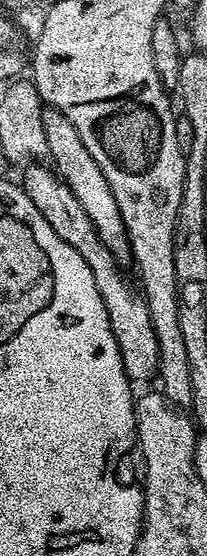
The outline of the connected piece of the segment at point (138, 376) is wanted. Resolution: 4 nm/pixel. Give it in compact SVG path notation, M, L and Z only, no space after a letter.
M52 169L29 170L22 178L19 178L19 182L27 192L31 204L35 204L35 208L39 208L43 220L47 220L47 224L51 224L51 228L55 228L59 240L67 240L67 244L71 244L71 248L75 248L79 252L79 256L83 256L83 260L87 260L87 268L91 268L91 276L95 276L95 288L99 288L99 296L103 296L103 308L107 308L107 316L111 320L111 332L115 332L115 340L119 344L119 356L123 360L125 375L129 377L130 383L145 382L149 377L152 379L156 375L159 364L159 344L155 338L155 328L151 328L151 316L147 312L147 304L140 289L133 287L132 290L121 279L121 274L117 271L118 263L115 261L113 253L103 244L103 240L99 240L99 236L95 232L95 224L91 224L87 212L83 212L79 200L75 200L75 196L71 192L71 188L67 188Z

